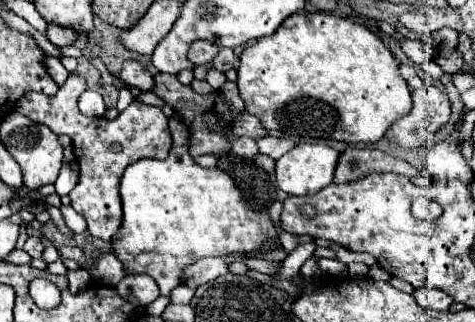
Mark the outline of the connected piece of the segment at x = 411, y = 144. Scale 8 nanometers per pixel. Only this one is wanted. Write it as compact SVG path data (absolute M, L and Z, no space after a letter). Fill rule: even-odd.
M437 85L413 91L413 109L391 125L393 141L403 149L419 151L433 143L437 131L449 123L451 109L445 91Z

